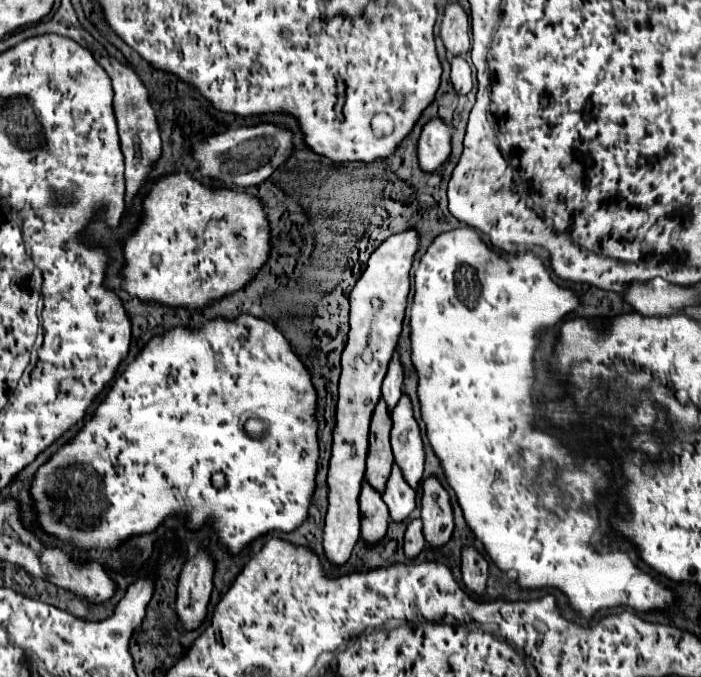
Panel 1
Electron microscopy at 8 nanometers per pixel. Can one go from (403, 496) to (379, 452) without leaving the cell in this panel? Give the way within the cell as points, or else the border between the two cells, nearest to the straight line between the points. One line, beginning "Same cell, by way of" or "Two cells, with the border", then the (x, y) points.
Two cells, with the border (382, 494), (384, 493), (384, 490), (387, 488), (387, 483), (389, 477), (391, 476), (392, 468), (394, 466)

